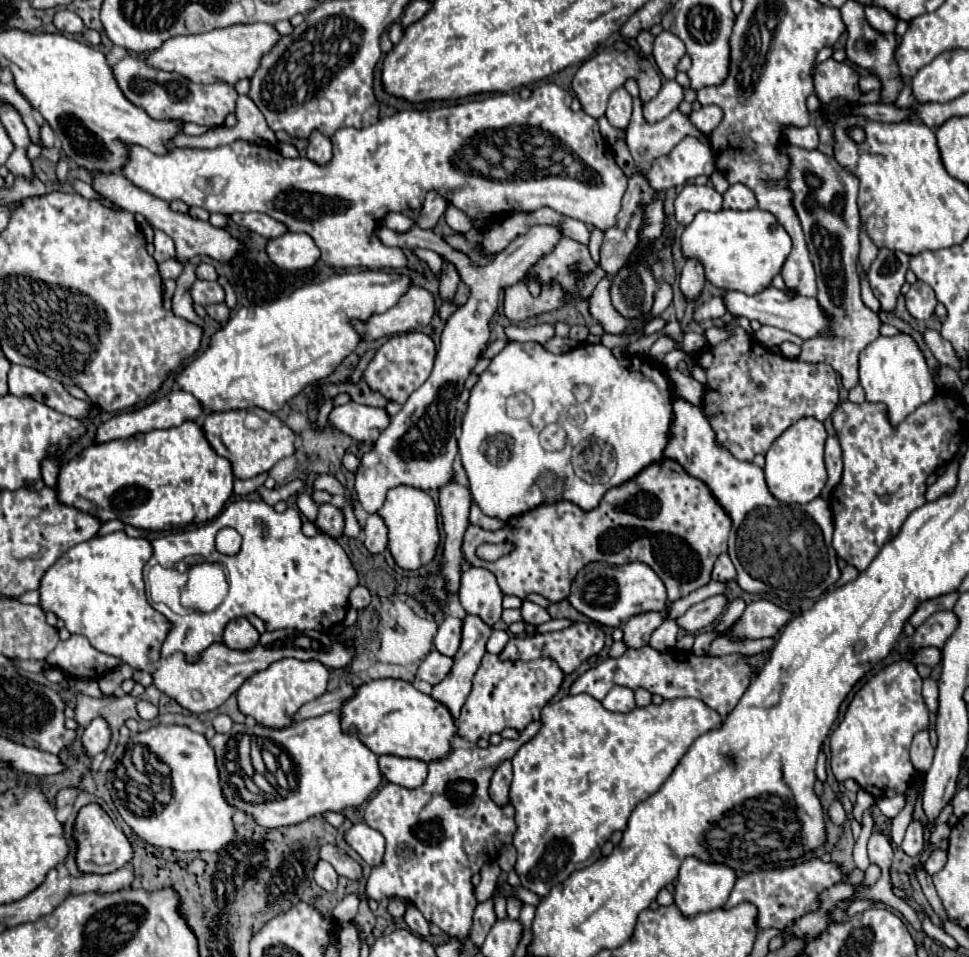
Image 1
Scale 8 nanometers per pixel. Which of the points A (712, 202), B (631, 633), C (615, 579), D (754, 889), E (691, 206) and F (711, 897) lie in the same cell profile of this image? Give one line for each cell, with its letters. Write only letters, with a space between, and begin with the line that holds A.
A E
B
C
D
F

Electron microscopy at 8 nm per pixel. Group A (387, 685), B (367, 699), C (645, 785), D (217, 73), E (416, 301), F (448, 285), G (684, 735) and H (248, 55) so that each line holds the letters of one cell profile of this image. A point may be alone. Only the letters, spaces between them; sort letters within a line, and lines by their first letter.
A B
C G
D H
E
F

